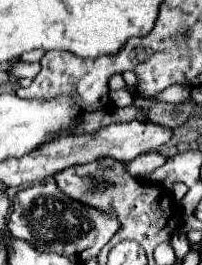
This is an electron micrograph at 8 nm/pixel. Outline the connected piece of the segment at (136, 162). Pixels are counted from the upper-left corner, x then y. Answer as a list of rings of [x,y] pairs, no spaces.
[[[148,152],[148,154],[144,154],[144,156],[138,156],[138,158],[130,160],[130,162],[126,162],[124,166],[126,166],[128,174],[132,174],[134,178],[138,178],[138,180],[148,180],[148,174],[150,174],[152,170],[156,170],[160,164],[164,164],[166,160],[168,160],[168,156],[164,156],[164,154],[160,154],[160,152]]]

